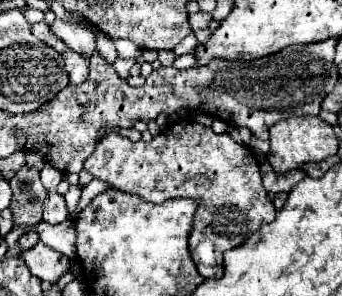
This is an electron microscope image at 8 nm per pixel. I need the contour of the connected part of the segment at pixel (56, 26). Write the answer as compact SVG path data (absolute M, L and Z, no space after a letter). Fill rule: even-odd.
M54 20L54 24L50 26L54 30L54 34L58 38L62 38L70 50L78 52L78 54L86 54L86 58L92 58L92 52L96 48L96 38L90 30L82 28L80 24L74 22L62 22L62 20Z

